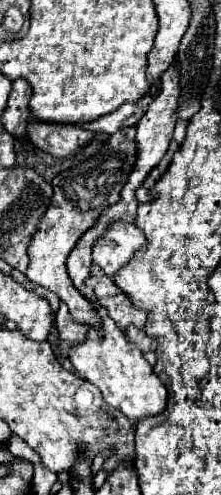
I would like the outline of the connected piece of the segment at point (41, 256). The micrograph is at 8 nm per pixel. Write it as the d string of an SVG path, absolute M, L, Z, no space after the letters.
M126 127L120 129L118 133L110 135L110 139L106 141L106 145L102 147L102 151L94 157L90 157L88 161L60 173L54 177L52 185L54 185L54 195L52 195L52 203L46 211L46 215L42 217L38 231L32 237L32 243L28 247L28 257L30 257L30 267L26 271L26 277L56 293L60 297L60 301L64 301L70 309L70 315L76 323L86 325L90 329L100 331L100 315L96 305L86 299L72 283L72 279L68 277L66 271L66 257L70 255L70 251L74 249L76 241L96 223L96 219L100 217L100 213L108 207L114 205L116 199L120 197L120 189L126 183L134 161L136 161L136 145L134 145L134 127Z

